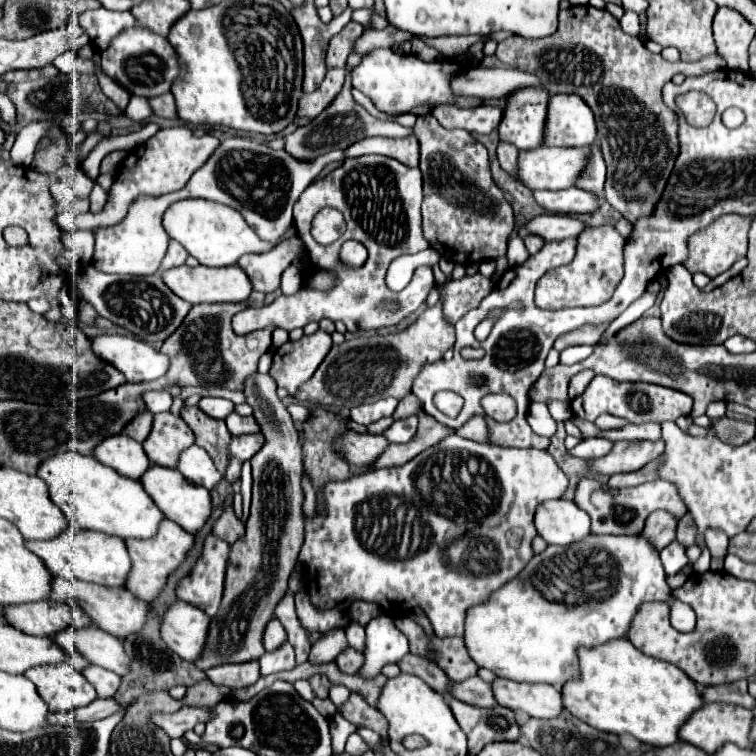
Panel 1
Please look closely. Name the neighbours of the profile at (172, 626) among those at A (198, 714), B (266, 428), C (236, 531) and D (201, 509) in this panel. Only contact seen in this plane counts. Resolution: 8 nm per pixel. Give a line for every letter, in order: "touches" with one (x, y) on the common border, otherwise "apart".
A: apart
B: touches (206, 641)
C: apart
D: apart

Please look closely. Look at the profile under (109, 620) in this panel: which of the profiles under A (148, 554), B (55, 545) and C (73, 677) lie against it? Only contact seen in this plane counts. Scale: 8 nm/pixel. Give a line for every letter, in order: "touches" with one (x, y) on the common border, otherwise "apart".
A: touches (136, 595)
B: touches (88, 582)
C: apart

